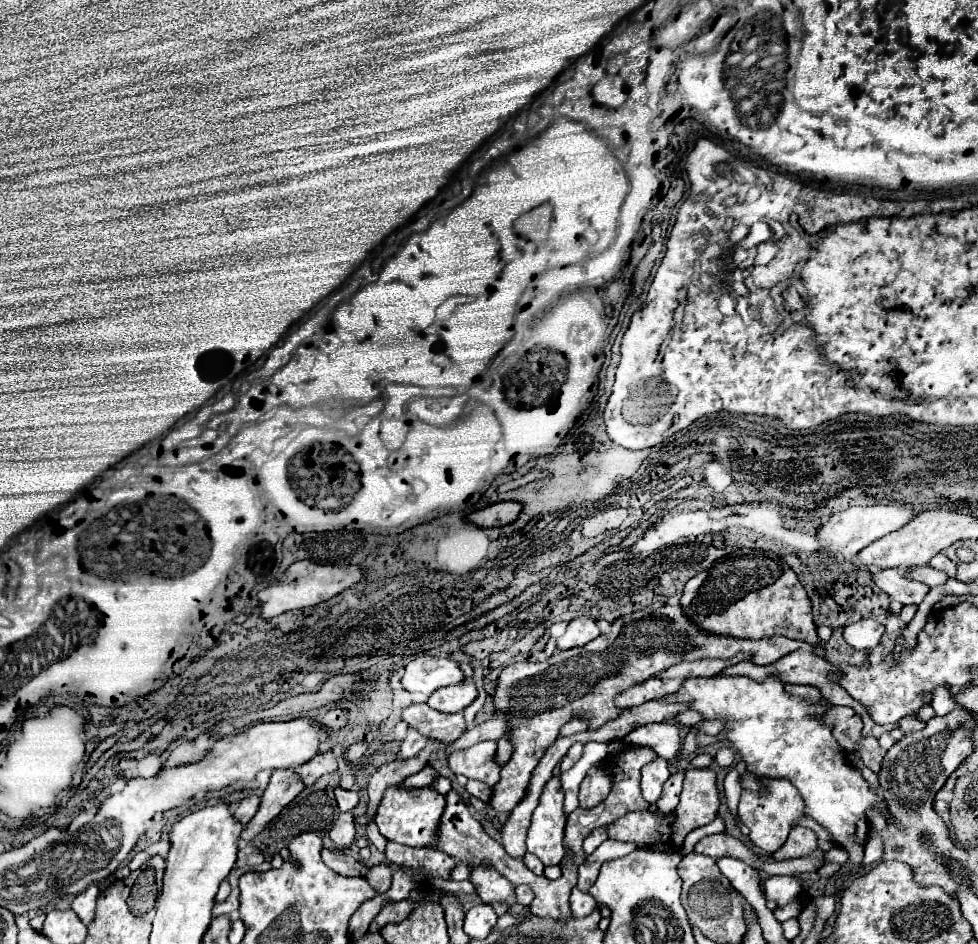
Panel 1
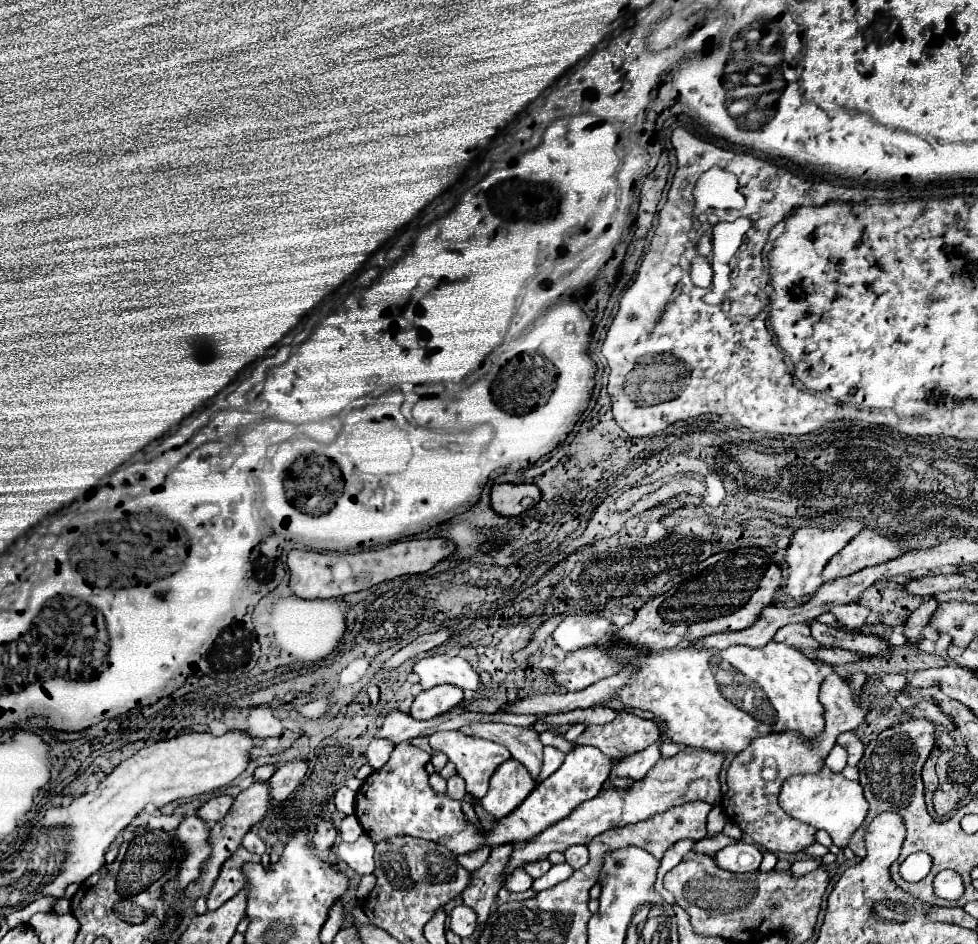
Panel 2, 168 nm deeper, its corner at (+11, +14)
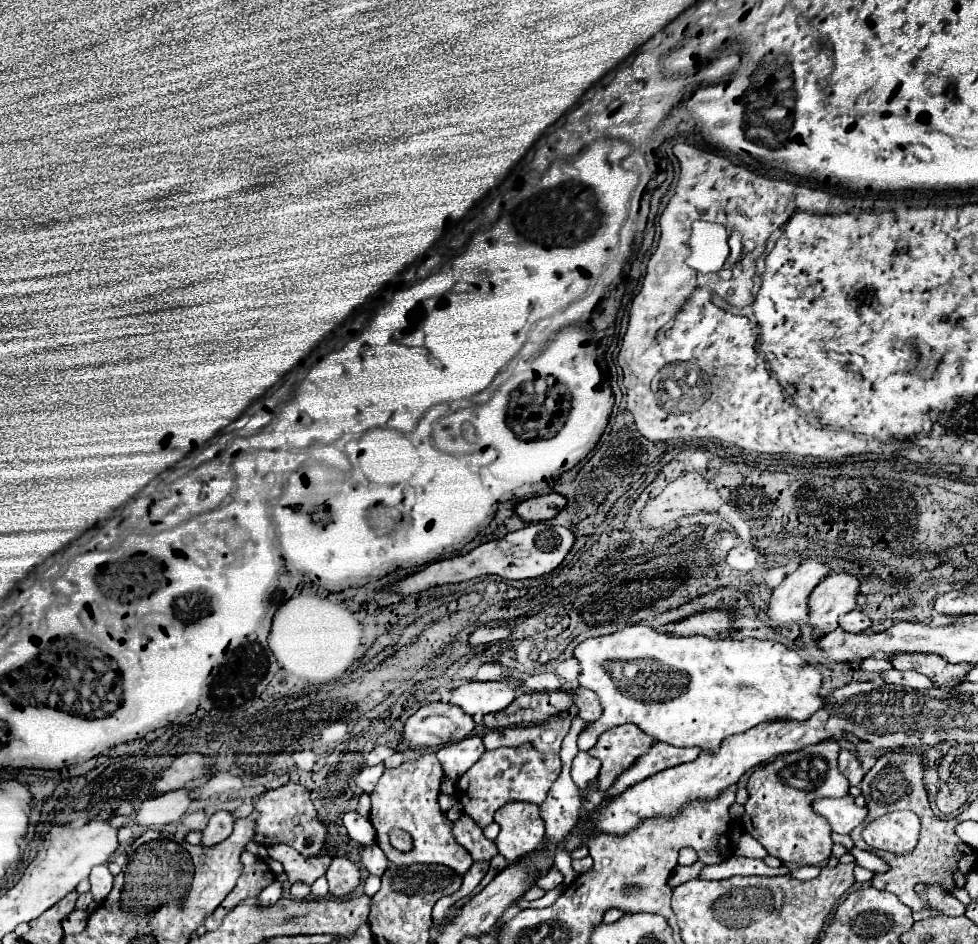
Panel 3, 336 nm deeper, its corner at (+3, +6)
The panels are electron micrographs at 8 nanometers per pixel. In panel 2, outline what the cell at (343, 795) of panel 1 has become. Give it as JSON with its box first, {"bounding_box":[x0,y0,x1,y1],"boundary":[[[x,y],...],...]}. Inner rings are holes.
{"bounding_box":[336,786,356,814],"boundary":[[[346,786],[340,788],[336,792],[336,808],[342,812],[342,814],[352,814],[354,812],[354,806],[356,806],[356,794],[352,790],[348,790]]]}

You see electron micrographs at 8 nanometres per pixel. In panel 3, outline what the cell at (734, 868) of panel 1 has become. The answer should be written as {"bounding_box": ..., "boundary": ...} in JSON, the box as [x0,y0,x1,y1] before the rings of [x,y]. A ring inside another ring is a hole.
{"bounding_box":[698,856,774,880],"boundary":[[[734,856],[728,858],[728,862],[724,862],[724,866],[708,866],[702,868],[698,878],[706,878],[706,880],[714,880],[714,878],[730,878],[736,874],[742,876],[750,876],[750,874],[766,874],[772,876],[774,868],[764,866],[762,860],[754,860],[754,858],[744,858],[744,856]]]}

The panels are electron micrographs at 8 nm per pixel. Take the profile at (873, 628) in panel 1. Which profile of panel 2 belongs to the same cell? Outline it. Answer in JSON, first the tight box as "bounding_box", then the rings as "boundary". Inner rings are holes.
{"bounding_box":[832,602,868,630],"boundary":[[[850,602],[850,604],[842,604],[842,606],[834,606],[832,614],[836,616],[838,624],[846,630],[860,630],[866,622],[868,616],[868,608],[860,606],[858,602]]]}

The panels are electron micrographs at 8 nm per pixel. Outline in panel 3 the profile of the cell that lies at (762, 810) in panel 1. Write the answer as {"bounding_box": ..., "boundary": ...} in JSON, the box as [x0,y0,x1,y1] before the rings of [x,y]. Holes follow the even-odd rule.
{"bounding_box":[740,740,850,866],"boundary":[[[836,740],[820,742],[820,746],[810,746],[810,748],[804,748],[800,752],[778,756],[776,760],[760,766],[750,776],[748,786],[746,786],[750,792],[750,798],[748,798],[748,804],[744,806],[746,812],[740,820],[742,832],[756,838],[766,848],[766,852],[776,856],[782,864],[802,864],[802,866],[808,864],[808,866],[812,866],[812,864],[820,864],[826,858],[830,858],[832,846],[834,846],[834,842],[830,840],[830,826],[820,814],[816,814],[812,810],[812,802],[816,798],[840,798],[840,796],[848,794],[850,784],[840,774],[838,766],[836,766],[838,752],[840,752],[840,744]]]}

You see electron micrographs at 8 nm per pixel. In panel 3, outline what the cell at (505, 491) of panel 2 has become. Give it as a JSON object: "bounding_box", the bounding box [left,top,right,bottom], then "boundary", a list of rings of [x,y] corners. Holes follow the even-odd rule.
{"bounding_box":[516,494,566,522],"boundary":[[[546,494],[520,502],[516,506],[516,514],[524,518],[524,522],[544,522],[554,518],[566,506],[566,498],[562,494]]]}

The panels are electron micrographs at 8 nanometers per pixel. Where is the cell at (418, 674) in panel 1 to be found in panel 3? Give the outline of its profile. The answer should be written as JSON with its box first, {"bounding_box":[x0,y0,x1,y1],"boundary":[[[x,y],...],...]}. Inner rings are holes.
{"bounding_box":[452,682,516,716],"boundary":[[[470,682],[452,690],[452,704],[470,716],[494,714],[516,700],[514,690],[502,682]]]}

